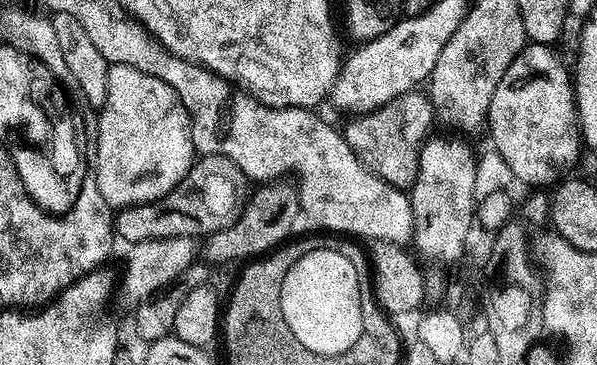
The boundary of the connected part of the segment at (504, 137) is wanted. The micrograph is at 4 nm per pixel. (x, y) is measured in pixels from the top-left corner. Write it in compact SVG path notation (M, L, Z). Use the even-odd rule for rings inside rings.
M527 43L525 50L504 70L504 78L496 86L496 94L492 94L488 129L494 139L493 151L508 162L515 181L523 180L532 186L553 185L567 175L566 172L576 160L576 142L578 143L577 109L574 98L572 76L562 57L553 47L544 44Z

